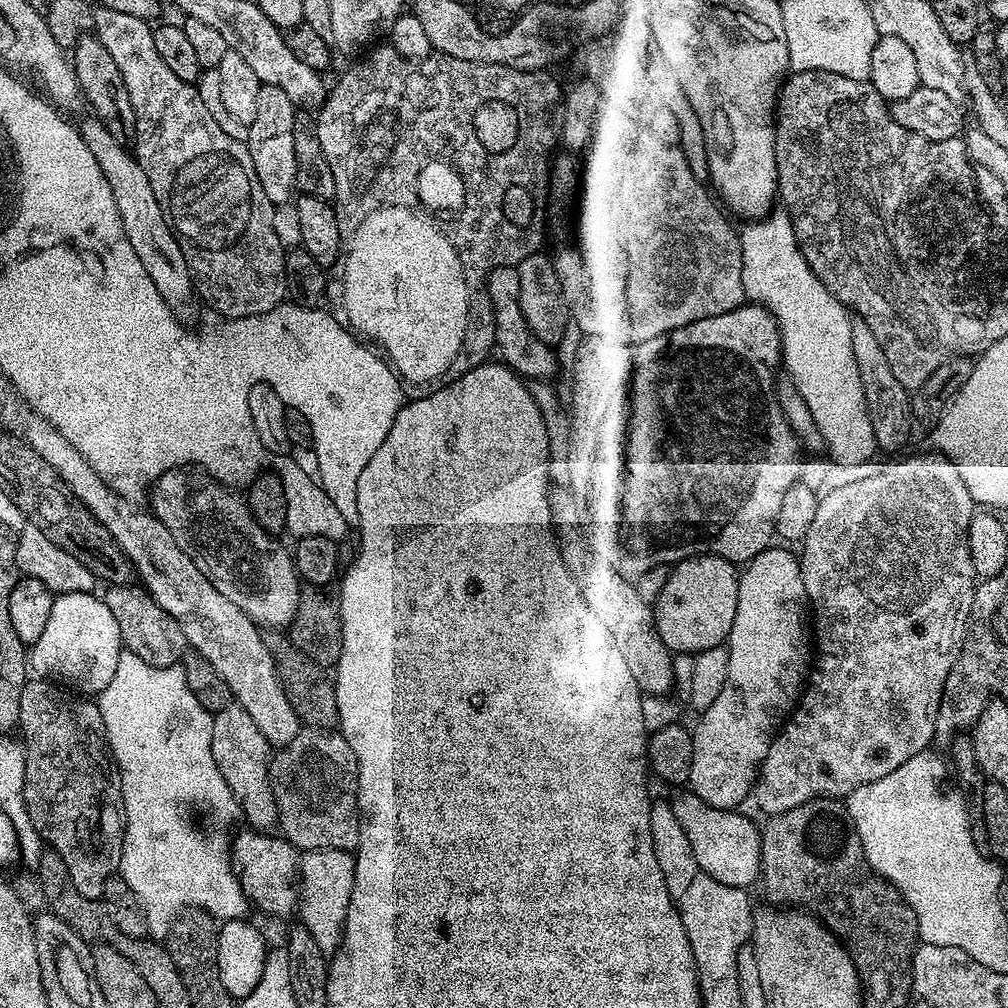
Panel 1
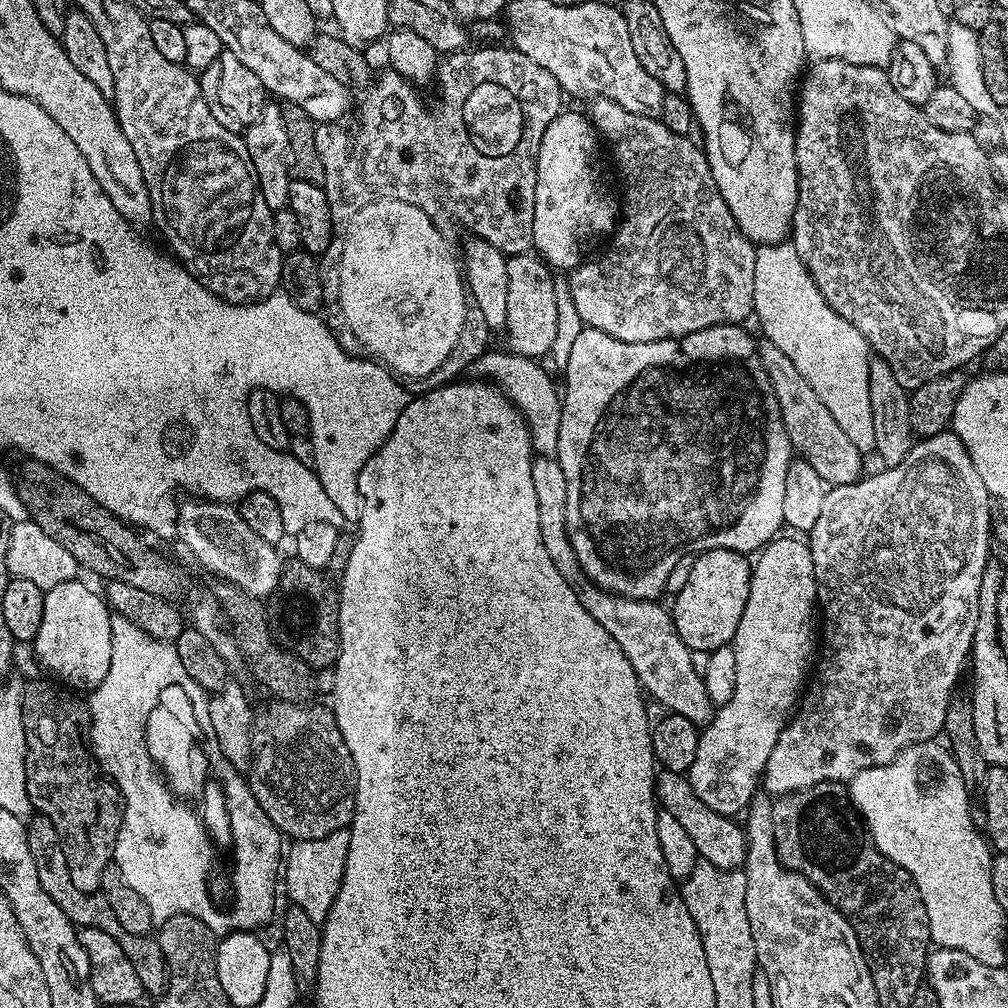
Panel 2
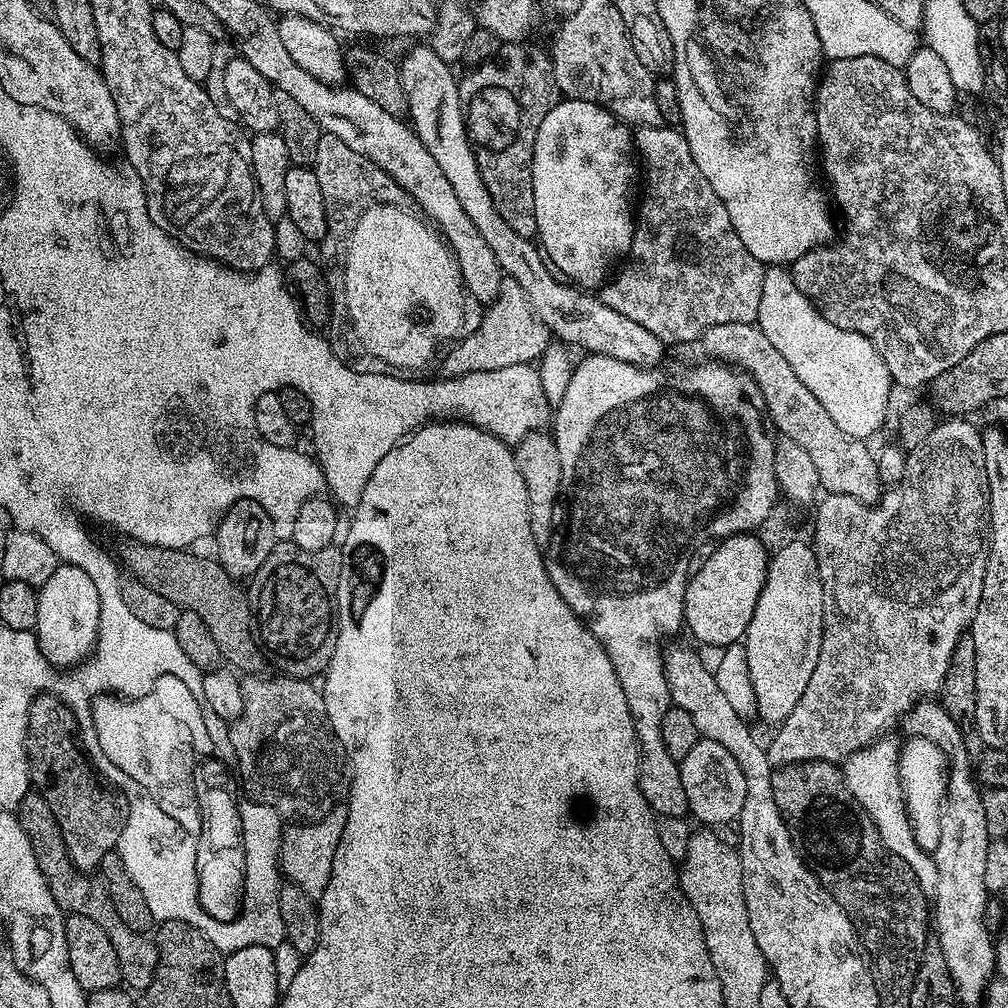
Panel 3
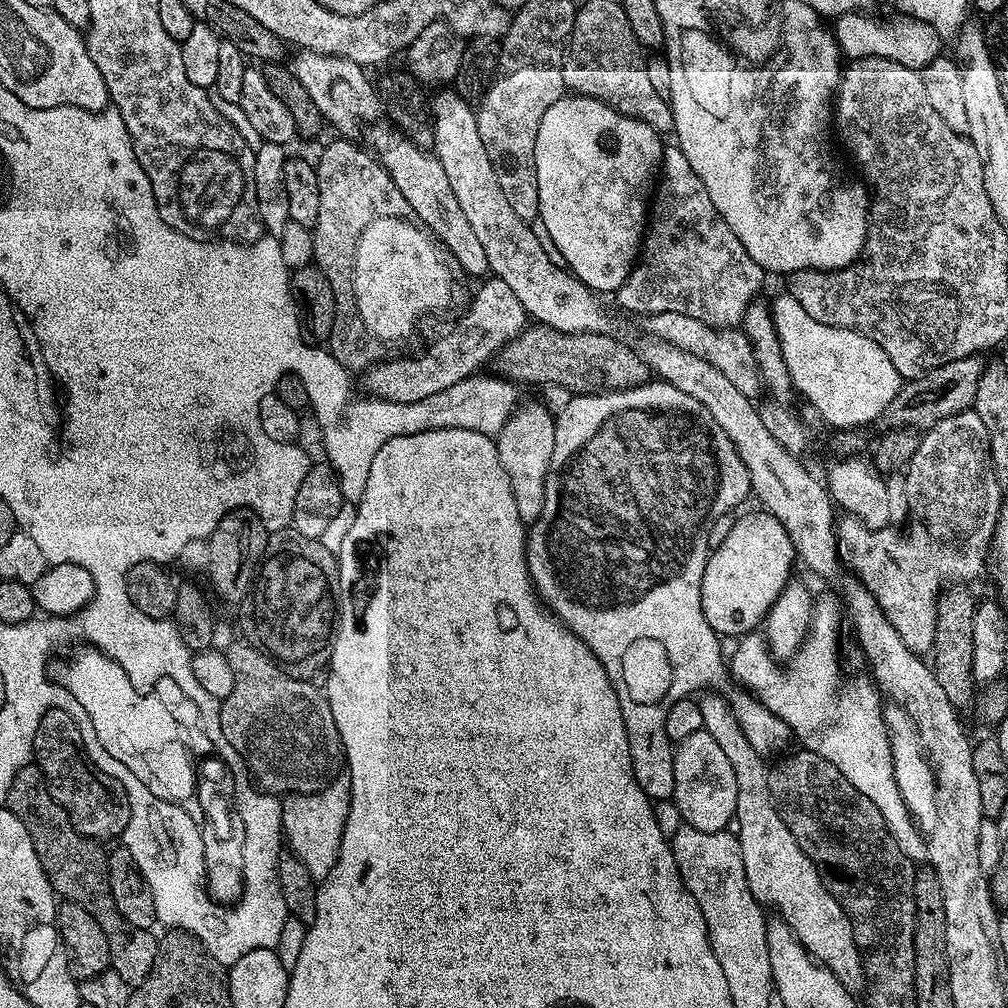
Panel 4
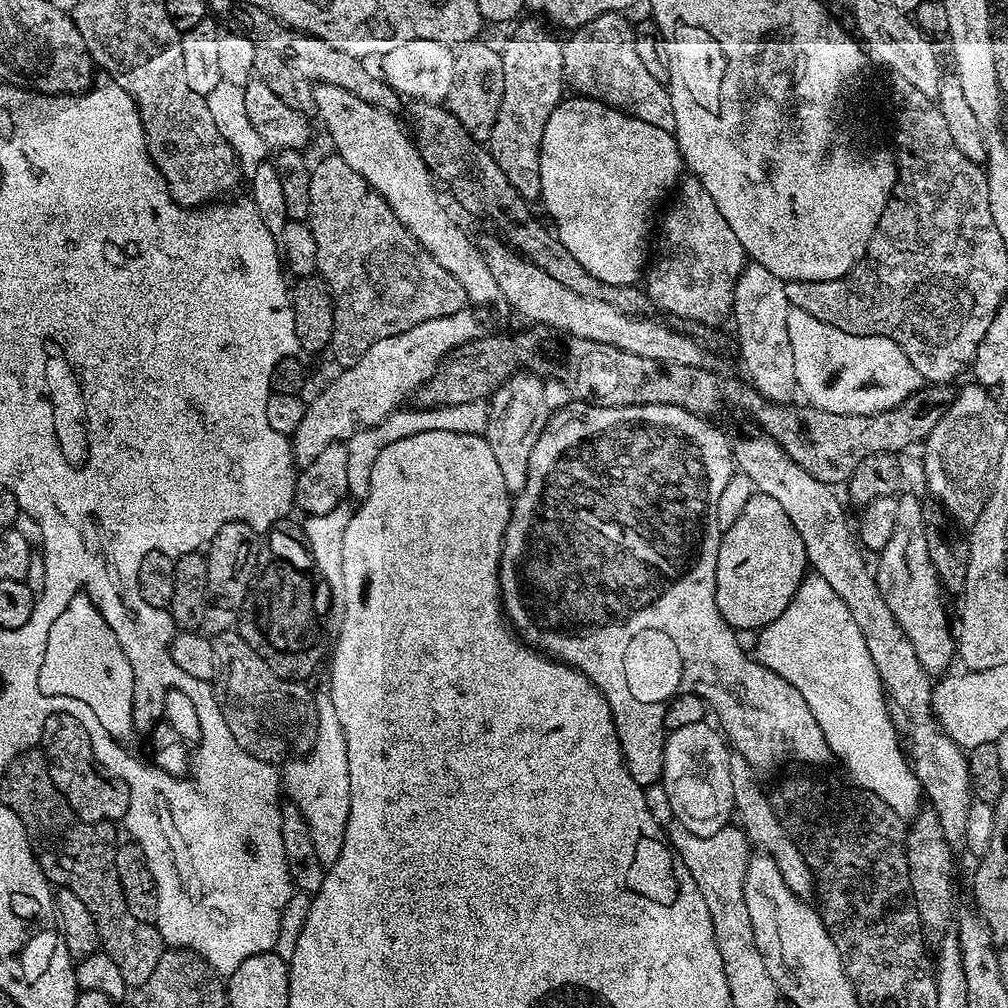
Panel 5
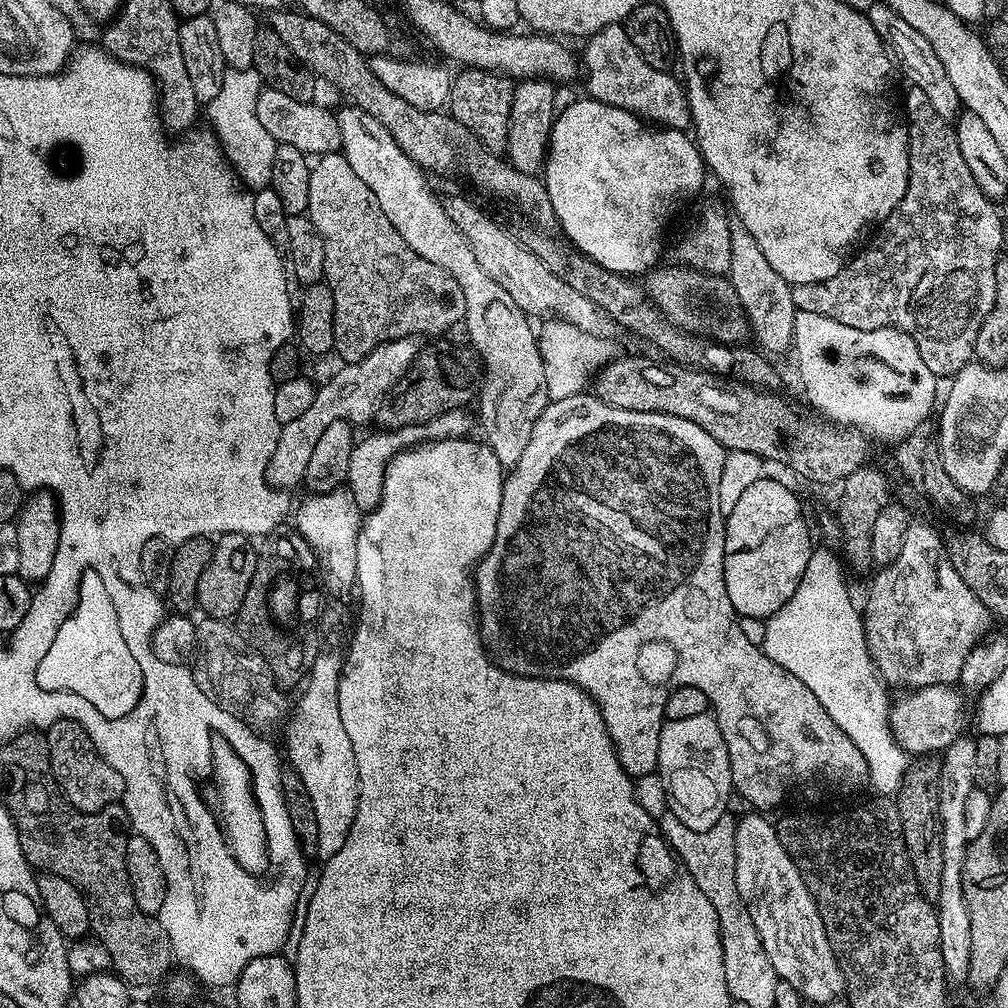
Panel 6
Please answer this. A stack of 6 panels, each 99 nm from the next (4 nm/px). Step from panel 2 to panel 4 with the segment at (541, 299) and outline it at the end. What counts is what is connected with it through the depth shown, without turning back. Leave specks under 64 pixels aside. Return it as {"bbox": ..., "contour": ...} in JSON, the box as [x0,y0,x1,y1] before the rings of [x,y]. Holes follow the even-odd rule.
{"bbox":[363,278,526,402],"contour":[[[495,278],[485,279],[481,284],[484,285],[467,305],[468,313],[461,318],[460,325],[453,332],[434,341],[421,356],[388,360],[385,364],[374,365],[373,368],[371,365],[363,373],[364,384],[372,391],[369,393],[375,399],[422,402],[422,398],[430,398],[430,394],[438,394],[446,390],[446,386],[454,386],[454,382],[462,382],[467,376],[477,375],[487,360],[489,363],[501,348],[505,348],[519,332],[524,331],[526,313],[522,302],[514,298],[514,290],[510,290],[506,282]]]}

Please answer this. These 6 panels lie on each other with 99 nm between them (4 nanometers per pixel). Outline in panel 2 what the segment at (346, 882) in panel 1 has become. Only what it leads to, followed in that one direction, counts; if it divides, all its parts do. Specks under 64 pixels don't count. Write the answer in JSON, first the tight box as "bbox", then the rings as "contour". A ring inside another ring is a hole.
{"bbox":[282,828,350,925],"contour":[[[348,828],[342,830],[334,830],[334,834],[330,834],[326,838],[310,838],[309,840],[297,840],[291,845],[293,848],[287,849],[286,855],[282,860],[282,888],[288,891],[288,896],[295,907],[300,908],[306,914],[306,918],[310,918],[314,923],[323,925],[324,919],[330,914],[330,906],[334,906],[334,898],[338,898],[338,890],[340,889],[340,883],[342,882],[342,874],[346,870],[346,854],[348,853],[348,847],[350,846],[350,831]]]}

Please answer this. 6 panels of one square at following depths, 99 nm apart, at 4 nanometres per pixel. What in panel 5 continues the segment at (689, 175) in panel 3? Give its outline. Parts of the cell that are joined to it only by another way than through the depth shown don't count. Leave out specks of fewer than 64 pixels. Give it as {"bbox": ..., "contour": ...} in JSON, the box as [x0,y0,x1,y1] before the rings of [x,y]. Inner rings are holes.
{"bbox":[646,179,746,330],"contour":[[[681,179],[675,196],[676,201],[669,206],[664,221],[661,224],[659,221],[658,224],[660,253],[657,254],[656,261],[654,261],[654,256],[646,268],[648,298],[655,307],[657,304],[662,311],[677,316],[681,322],[693,320],[716,330],[719,329],[718,326],[724,319],[727,321],[732,315],[734,286],[744,269],[746,253],[742,242],[738,242],[738,238],[734,238],[734,230],[730,230],[730,222],[726,222],[726,218],[722,218],[722,210],[718,210],[718,206],[714,206],[714,198],[710,198],[710,194],[702,186],[700,180]]]}

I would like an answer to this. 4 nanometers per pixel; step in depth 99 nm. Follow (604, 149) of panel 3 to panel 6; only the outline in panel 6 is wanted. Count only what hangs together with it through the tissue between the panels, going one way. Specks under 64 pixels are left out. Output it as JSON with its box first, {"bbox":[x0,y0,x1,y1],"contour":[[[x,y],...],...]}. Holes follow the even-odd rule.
{"bbox":[542,99,706,278],"contour":[[[583,99],[574,101],[569,108],[561,107],[553,119],[542,179],[548,187],[559,231],[568,235],[567,243],[606,270],[636,278],[661,263],[664,231],[676,207],[703,186],[706,165],[695,139],[687,131],[649,126],[626,110]]]}

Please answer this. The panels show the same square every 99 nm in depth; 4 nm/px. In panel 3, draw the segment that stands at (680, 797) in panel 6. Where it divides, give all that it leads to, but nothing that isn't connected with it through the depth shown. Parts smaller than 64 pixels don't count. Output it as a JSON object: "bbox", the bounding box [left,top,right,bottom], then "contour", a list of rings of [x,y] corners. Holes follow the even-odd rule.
{"bbox":[679,739,746,826],"contour":[[[701,739],[686,754],[684,760],[679,761],[682,790],[686,790],[688,811],[701,820],[701,825],[716,826],[712,824],[728,824],[737,819],[742,810],[742,802],[746,802],[746,778],[734,760],[734,754],[726,750],[713,740]]]}

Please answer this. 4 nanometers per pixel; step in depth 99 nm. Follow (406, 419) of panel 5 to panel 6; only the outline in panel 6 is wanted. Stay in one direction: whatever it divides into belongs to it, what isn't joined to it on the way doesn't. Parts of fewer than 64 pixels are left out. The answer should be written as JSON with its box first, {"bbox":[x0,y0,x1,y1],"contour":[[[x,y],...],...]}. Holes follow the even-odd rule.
{"bbox":[348,410,474,510],"contour":[[[464,410],[447,412],[438,418],[434,418],[425,424],[415,424],[405,428],[394,428],[391,430],[377,431],[377,436],[368,436],[364,441],[357,443],[350,454],[350,470],[348,478],[350,487],[356,493],[356,501],[362,510],[371,510],[375,508],[380,501],[382,486],[384,485],[384,475],[388,469],[388,464],[398,453],[406,448],[417,444],[423,444],[430,440],[459,440],[467,437],[468,432],[474,428],[474,420],[468,417],[469,413]]]}

